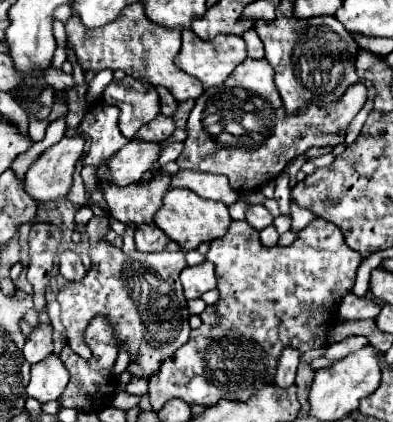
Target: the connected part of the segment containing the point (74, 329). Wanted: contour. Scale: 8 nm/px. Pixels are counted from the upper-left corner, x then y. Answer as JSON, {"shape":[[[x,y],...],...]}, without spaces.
{"shape":[[[93,217],[85,225],[85,233],[91,243],[91,269],[81,281],[69,281],[57,293],[67,345],[83,359],[89,359],[91,349],[87,347],[83,337],[85,329],[95,315],[105,315],[113,325],[113,337],[117,345],[127,345],[129,349],[129,375],[153,377],[155,373],[159,373],[163,361],[189,341],[191,327],[189,313],[185,311],[187,299],[179,281],[179,273],[187,267],[185,253],[133,251],[131,255],[125,255],[121,249],[115,249],[107,243],[105,235],[109,233],[109,229],[111,227],[107,217]]]}

